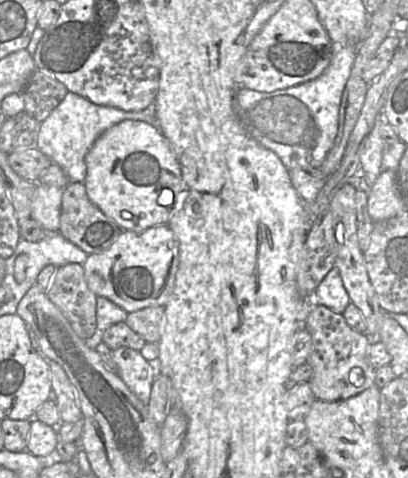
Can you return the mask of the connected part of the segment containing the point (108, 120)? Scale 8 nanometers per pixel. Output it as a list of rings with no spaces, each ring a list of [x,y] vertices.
[[[68,92],[50,115],[41,122],[35,147],[58,165],[71,183],[84,182],[87,168],[85,157],[96,139],[107,129],[124,120],[138,120],[157,126],[155,104],[142,111],[123,111],[110,106],[96,105],[86,98]]]

